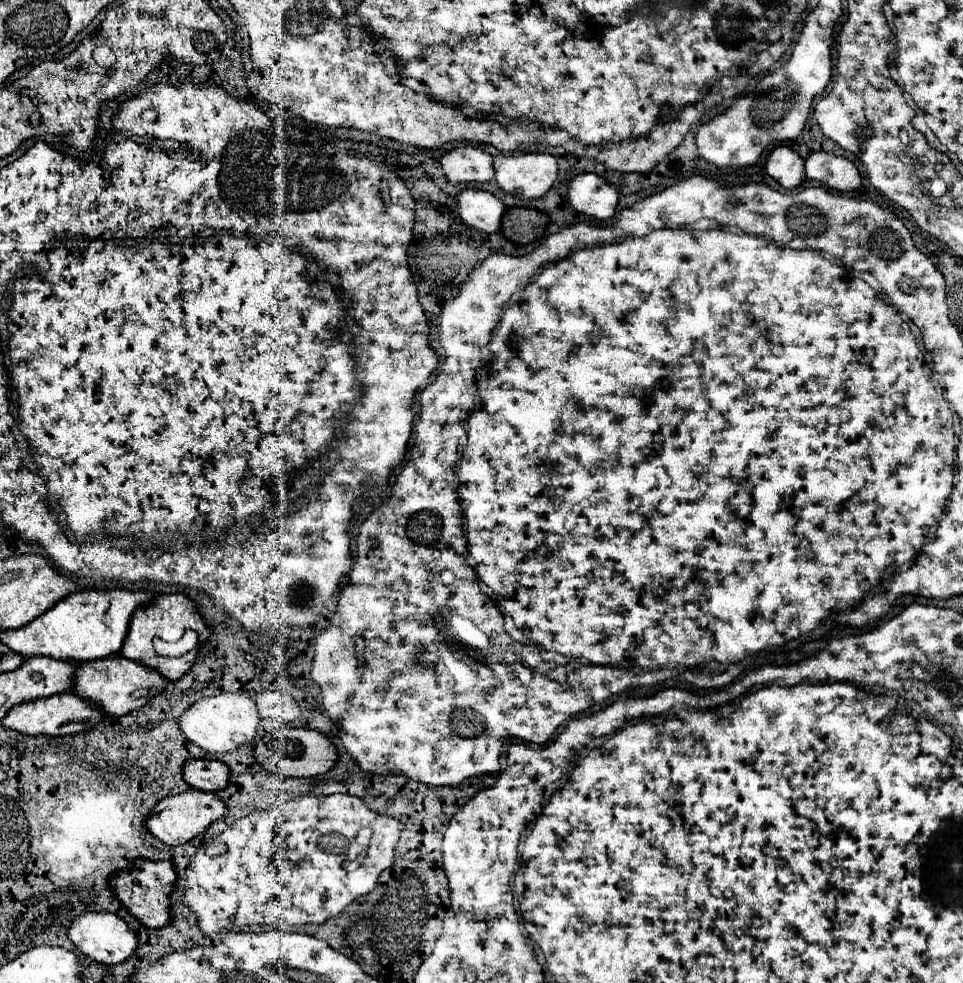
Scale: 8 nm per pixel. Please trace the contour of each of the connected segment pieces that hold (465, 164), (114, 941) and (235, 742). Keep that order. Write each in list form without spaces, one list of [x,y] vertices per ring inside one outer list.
[[[456,147],[446,153],[440,163],[452,183],[486,183],[494,179],[492,155],[480,147]]]
[[[84,913],[76,917],[68,929],[68,937],[84,955],[104,965],[116,965],[126,961],[138,947],[138,935],[128,927],[124,919],[114,913]]]
[[[222,693],[216,697],[206,697],[196,701],[182,717],[180,717],[180,731],[184,737],[204,751],[210,753],[230,753],[236,751],[242,745],[248,745],[256,737],[256,729],[260,725],[262,717],[258,713],[258,707],[254,699],[242,695],[242,693]]]

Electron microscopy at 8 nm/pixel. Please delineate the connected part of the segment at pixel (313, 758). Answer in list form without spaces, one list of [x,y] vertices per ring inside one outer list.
[[[280,729],[266,737],[262,737],[254,749],[256,761],[270,773],[286,775],[286,777],[316,777],[328,773],[336,761],[336,745],[320,731],[312,729]]]

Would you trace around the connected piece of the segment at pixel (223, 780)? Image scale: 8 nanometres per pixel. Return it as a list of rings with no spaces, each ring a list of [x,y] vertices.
[[[190,759],[184,767],[184,781],[200,791],[222,791],[228,787],[230,769],[216,759]]]

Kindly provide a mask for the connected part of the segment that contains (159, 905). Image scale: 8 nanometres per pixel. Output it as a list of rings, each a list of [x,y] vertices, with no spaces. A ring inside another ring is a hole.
[[[138,861],[138,869],[120,871],[112,877],[112,889],[126,909],[146,927],[160,929],[170,923],[170,895],[176,883],[176,869],[168,861]]]

